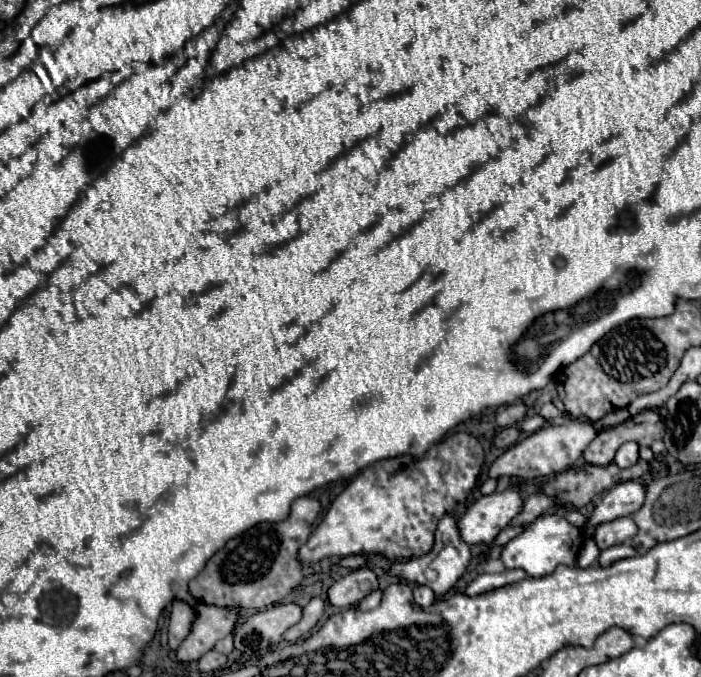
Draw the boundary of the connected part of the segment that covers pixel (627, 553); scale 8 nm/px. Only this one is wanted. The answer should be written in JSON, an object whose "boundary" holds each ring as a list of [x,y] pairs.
{"boundary":[[[613,545],[613,547],[601,551],[599,565],[609,567],[611,563],[615,563],[619,559],[625,559],[625,557],[633,557],[633,555],[635,555],[635,549],[631,545]]]}

